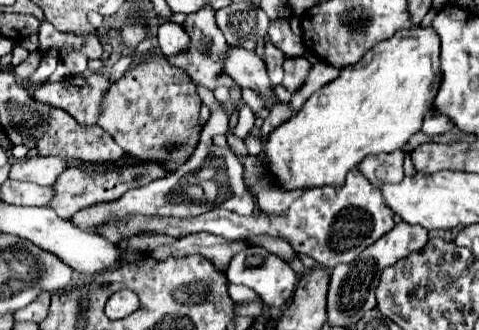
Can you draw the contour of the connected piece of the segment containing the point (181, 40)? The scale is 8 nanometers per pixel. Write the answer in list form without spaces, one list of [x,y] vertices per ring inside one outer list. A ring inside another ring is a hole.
[[[163,22],[159,26],[157,42],[165,56],[173,56],[173,54],[189,48],[189,36],[185,34],[185,30],[179,24],[173,24],[173,22]]]

